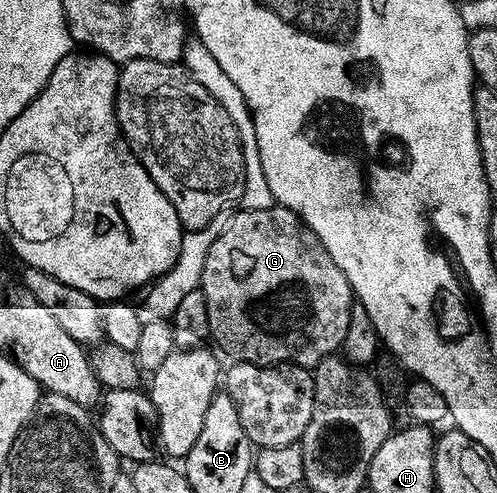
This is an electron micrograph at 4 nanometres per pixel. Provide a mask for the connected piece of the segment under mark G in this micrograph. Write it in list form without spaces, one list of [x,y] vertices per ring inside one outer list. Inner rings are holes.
[[[273,207],[271,209],[241,208],[239,212],[231,214],[233,217],[229,219],[228,226],[225,224],[221,228],[218,239],[214,239],[214,243],[204,260],[204,270],[202,271],[199,289],[204,293],[206,299],[211,340],[216,340],[229,353],[229,358],[238,361],[254,361],[257,365],[291,363],[293,365],[314,367],[321,359],[333,356],[343,346],[346,327],[350,327],[352,306],[354,304],[354,294],[350,283],[346,279],[346,275],[342,275],[338,263],[334,263],[334,259],[330,259],[330,255],[326,251],[326,247],[322,247],[318,235],[314,235],[314,231],[310,231],[310,227],[301,221],[297,213],[292,213],[283,207]]]

